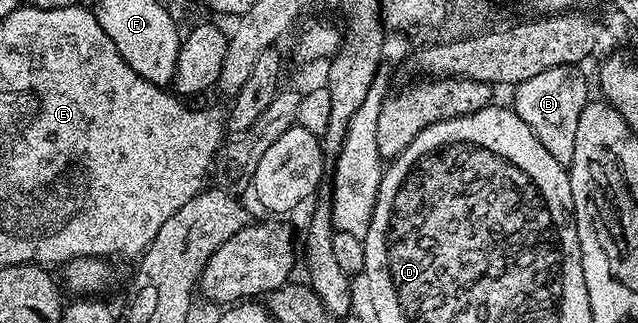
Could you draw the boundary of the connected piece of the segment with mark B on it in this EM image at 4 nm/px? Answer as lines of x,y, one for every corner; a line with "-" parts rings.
570,66
553,68
544,70
544,74
536,74
536,78
528,78
528,82
520,82
513,92
514,113
529,126
549,153
563,157
566,152
564,140
573,141
580,110
588,102
585,78

